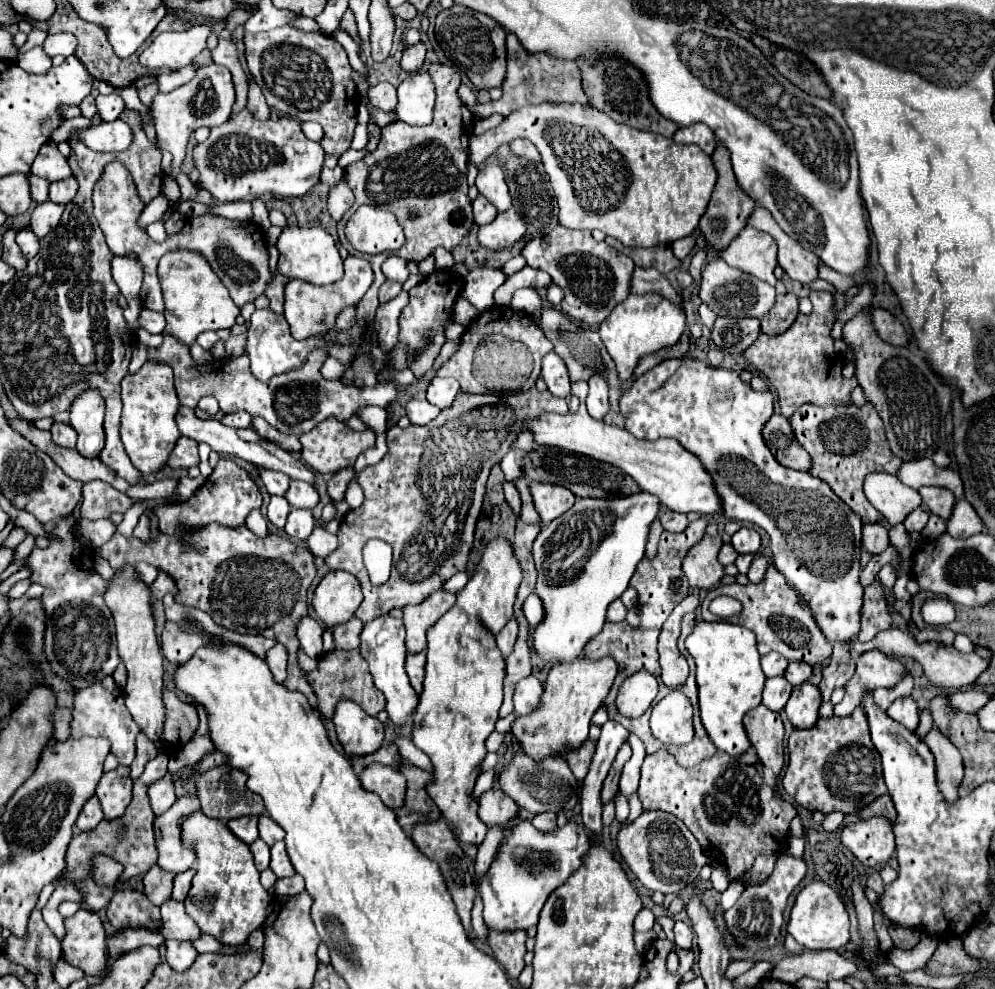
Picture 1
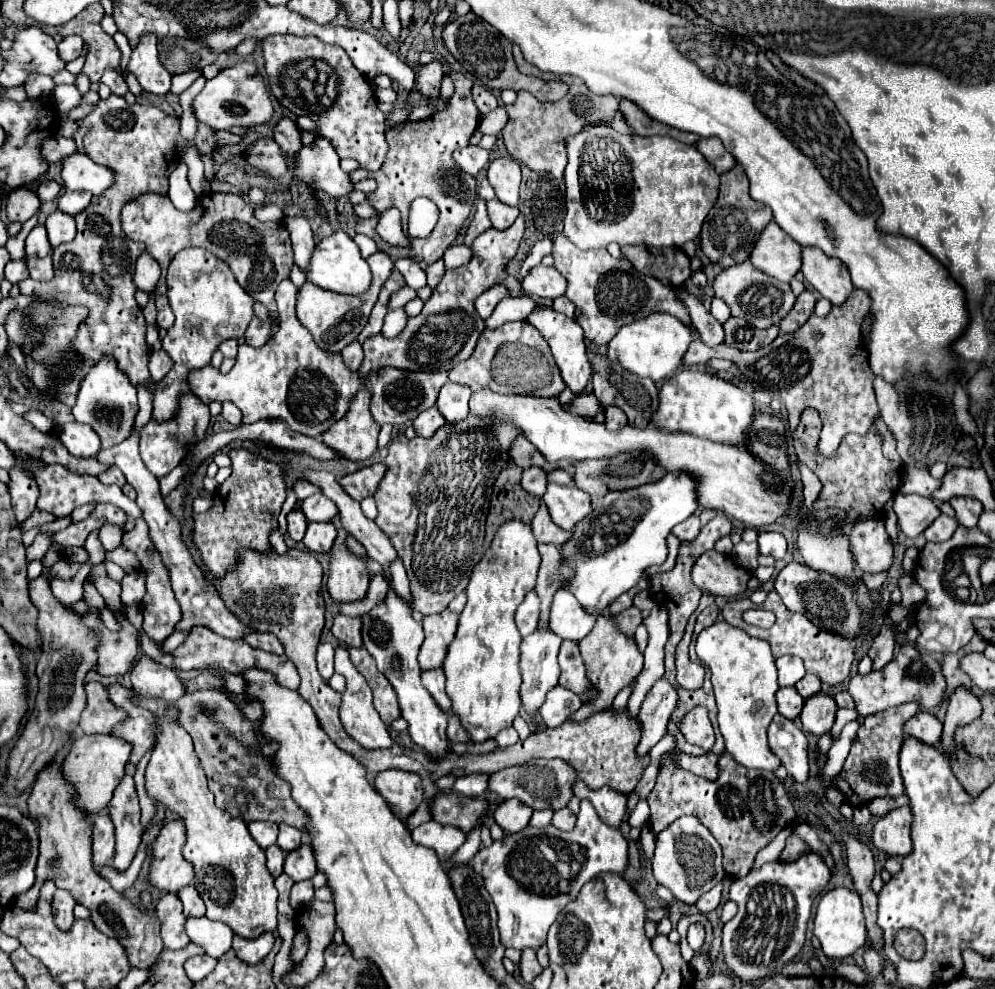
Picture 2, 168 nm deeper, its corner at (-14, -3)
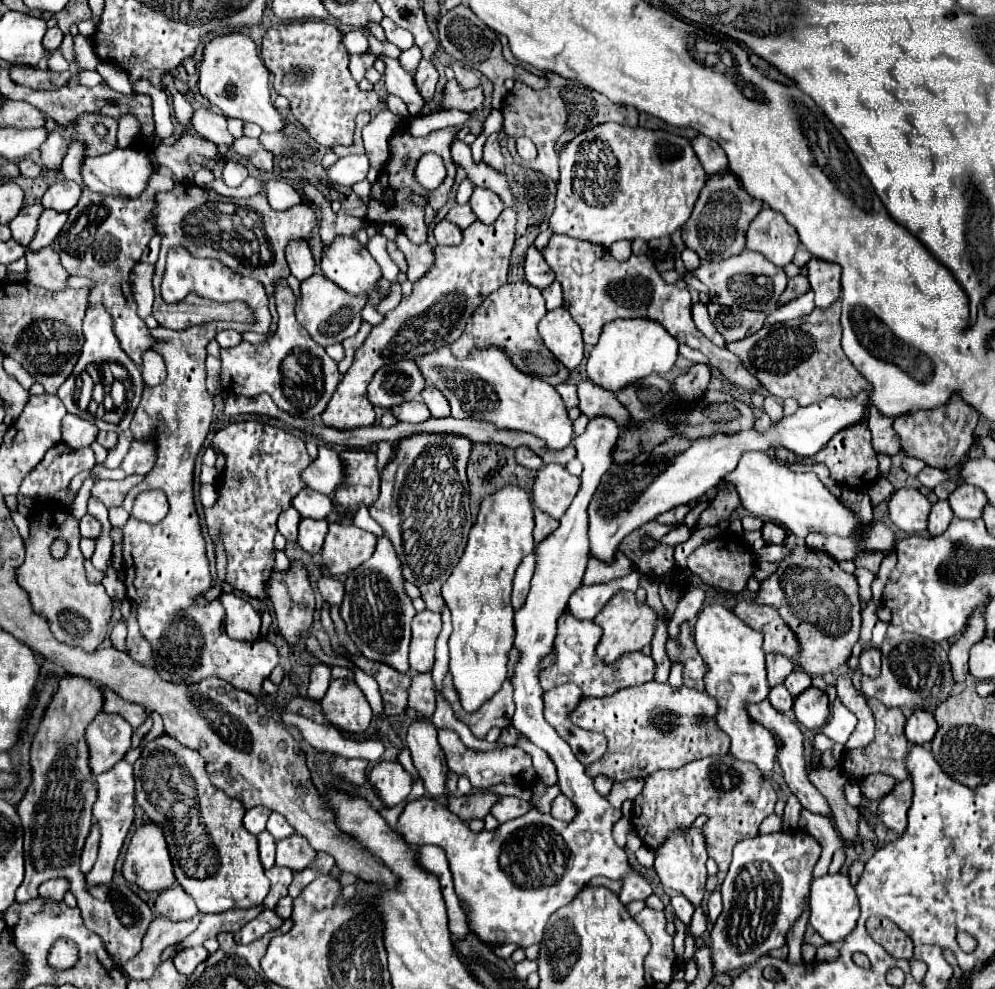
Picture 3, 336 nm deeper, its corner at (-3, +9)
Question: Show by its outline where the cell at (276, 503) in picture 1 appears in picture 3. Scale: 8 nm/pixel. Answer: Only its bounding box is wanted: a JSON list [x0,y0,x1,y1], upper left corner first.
[279,507,301,541]

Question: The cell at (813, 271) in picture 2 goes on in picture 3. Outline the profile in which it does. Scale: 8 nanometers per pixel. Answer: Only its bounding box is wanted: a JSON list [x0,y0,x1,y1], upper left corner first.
[807,259,841,307]

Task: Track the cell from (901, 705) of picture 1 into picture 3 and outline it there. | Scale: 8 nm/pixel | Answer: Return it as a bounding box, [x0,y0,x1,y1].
[905,711,937,745]

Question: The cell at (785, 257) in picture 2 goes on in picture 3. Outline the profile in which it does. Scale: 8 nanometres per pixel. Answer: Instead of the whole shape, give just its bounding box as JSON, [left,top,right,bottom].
[747,207,799,267]

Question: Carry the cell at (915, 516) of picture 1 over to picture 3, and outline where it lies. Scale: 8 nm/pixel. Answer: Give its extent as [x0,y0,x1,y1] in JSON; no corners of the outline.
[927,501,953,535]

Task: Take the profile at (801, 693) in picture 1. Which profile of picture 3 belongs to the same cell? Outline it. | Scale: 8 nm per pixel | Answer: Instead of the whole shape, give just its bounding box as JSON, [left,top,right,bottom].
[793,687,829,729]

